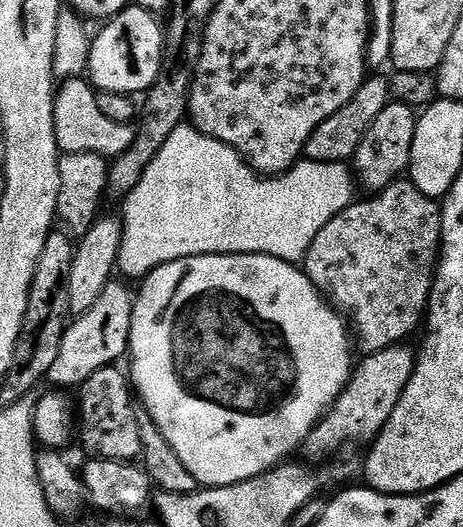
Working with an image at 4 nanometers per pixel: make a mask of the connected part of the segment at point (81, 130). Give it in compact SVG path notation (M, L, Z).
M63 79L54 94L54 133L59 153L96 154L105 158L118 157L133 144L135 125L112 122L100 114L96 106L98 92L89 79Z

